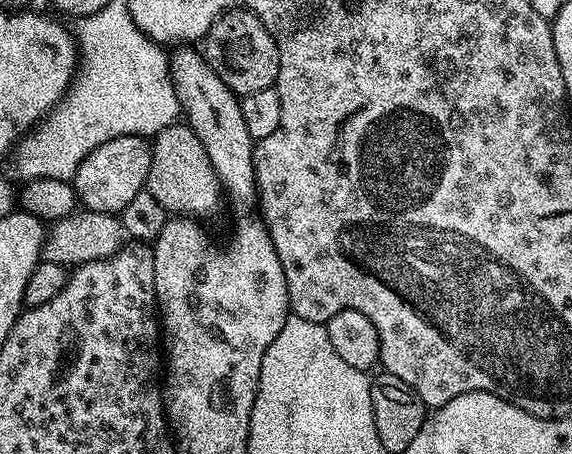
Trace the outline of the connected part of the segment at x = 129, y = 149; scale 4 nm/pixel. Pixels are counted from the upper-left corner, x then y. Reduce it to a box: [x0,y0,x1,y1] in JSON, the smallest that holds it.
[73,136,152,215]

